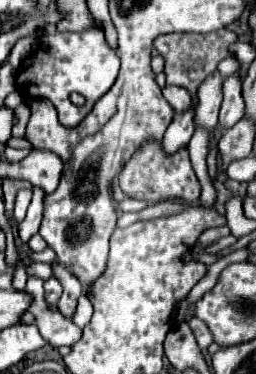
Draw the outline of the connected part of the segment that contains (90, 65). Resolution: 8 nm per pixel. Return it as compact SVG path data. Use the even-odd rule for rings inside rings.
M52 27L40 33L42 47L22 63L22 67L16 73L16 89L24 99L44 97L54 103L60 115L60 123L66 127L76 127L94 107L94 103L110 91L110 87L118 79L120 71L120 59L110 47L106 47L104 31L82 31L82 33L56 33ZM44 33L46 39L44 39ZM70 93L84 95L86 103L82 107L72 105Z

